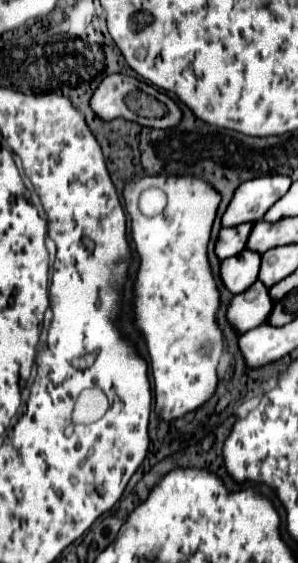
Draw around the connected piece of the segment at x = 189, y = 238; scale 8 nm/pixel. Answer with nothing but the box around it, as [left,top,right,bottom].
[125,177,223,421]

